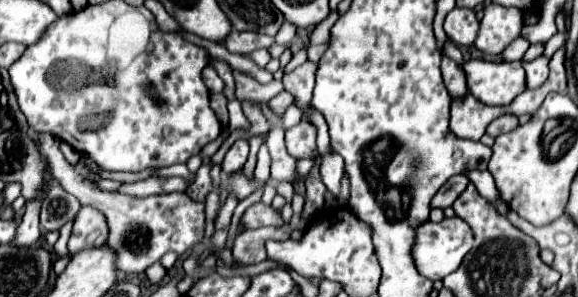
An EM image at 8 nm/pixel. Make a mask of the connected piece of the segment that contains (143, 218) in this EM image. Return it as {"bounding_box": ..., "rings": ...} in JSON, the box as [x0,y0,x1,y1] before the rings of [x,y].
{"bounding_box":[33,133,205,275],"rings":[[[35,133],[33,139],[37,141],[41,157],[49,163],[49,171],[53,179],[71,195],[75,195],[81,205],[91,205],[99,209],[109,227],[109,237],[105,241],[107,247],[115,251],[115,265],[119,271],[127,275],[139,275],[149,265],[159,261],[165,253],[175,251],[179,255],[191,251],[191,247],[203,241],[203,227],[205,227],[205,205],[193,201],[187,193],[165,193],[165,195],[151,195],[151,197],[131,197],[121,193],[109,193],[97,189],[97,185],[79,175],[61,155],[59,141],[49,133]]]}

